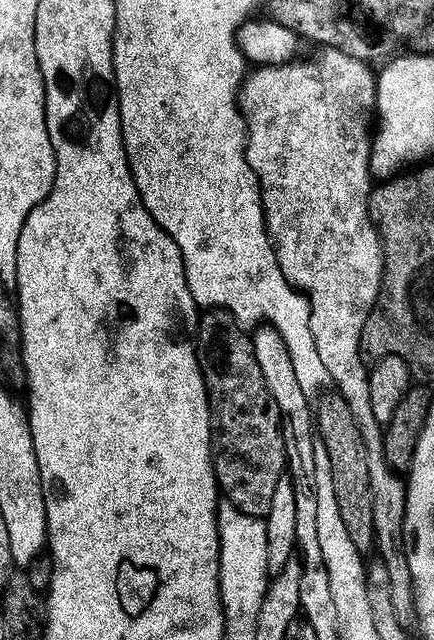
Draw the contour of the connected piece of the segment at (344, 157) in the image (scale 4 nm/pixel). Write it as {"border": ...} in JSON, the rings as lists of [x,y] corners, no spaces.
{"border":[[[322,47],[318,49],[318,57],[311,61],[295,59],[285,61],[282,65],[259,65],[251,68],[242,78],[242,88],[238,90],[238,107],[242,110],[242,117],[246,121],[246,162],[252,167],[252,171],[258,176],[258,190],[262,196],[262,210],[266,220],[266,229],[270,232],[270,242],[274,245],[274,259],[277,261],[284,279],[294,286],[299,293],[306,294],[306,301],[310,305],[310,326],[312,327],[312,339],[316,339],[316,355],[320,355],[320,363],[328,371],[330,381],[336,393],[347,401],[348,410],[352,413],[356,425],[363,436],[364,445],[367,448],[368,480],[372,489],[372,520],[375,527],[374,545],[377,556],[384,567],[388,569],[388,599],[394,603],[396,613],[401,622],[409,622],[416,613],[416,598],[414,596],[414,584],[412,583],[412,571],[408,571],[408,559],[406,558],[406,536],[404,535],[404,515],[406,514],[406,483],[405,480],[386,462],[384,455],[384,425],[376,419],[372,411],[372,399],[368,395],[367,362],[362,362],[364,350],[362,348],[362,332],[364,323],[372,311],[374,301],[382,286],[382,275],[386,272],[386,257],[382,253],[382,239],[378,235],[378,226],[374,224],[370,215],[370,190],[372,188],[372,174],[370,171],[370,142],[371,134],[366,133],[366,121],[373,122],[376,117],[376,73],[367,62],[348,55],[340,49]]]}

